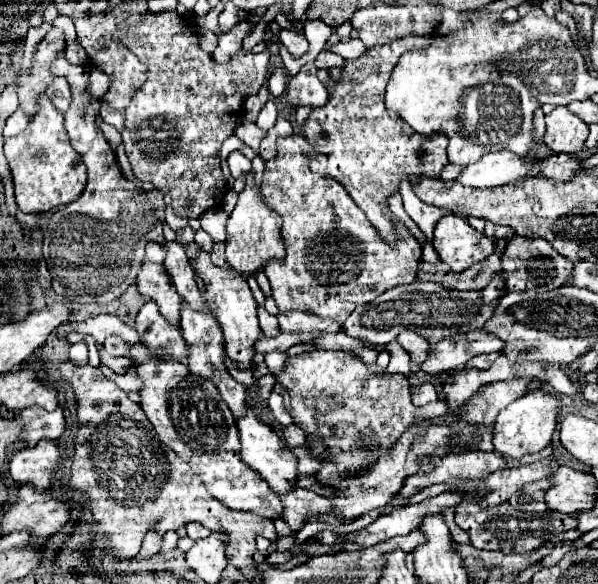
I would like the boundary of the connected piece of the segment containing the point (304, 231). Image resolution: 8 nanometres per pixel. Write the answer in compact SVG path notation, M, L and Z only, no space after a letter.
M294 133L286 139L278 139L276 159L266 161L266 171L262 179L264 203L282 217L282 241L286 247L284 259L270 259L264 265L264 273L272 285L272 297L280 311L292 309L312 309L322 319L332 319L344 323L350 313L372 299L376 299L386 289L396 285L408 285L416 279L416 267L422 257L422 247L410 233L410 229L388 209L392 223L396 223L396 243L384 243L380 233L370 225L362 209L352 201L346 189L328 177L310 171L310 161L316 159L314 147L304 139L304 135Z

